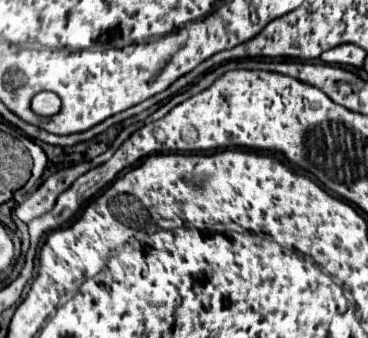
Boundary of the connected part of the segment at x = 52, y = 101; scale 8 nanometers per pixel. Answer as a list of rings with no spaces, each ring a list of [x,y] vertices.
[[[41,91],[33,97],[31,101],[31,109],[37,113],[37,115],[55,115],[59,109],[61,109],[61,99],[55,95],[55,93],[49,93],[49,91]]]

